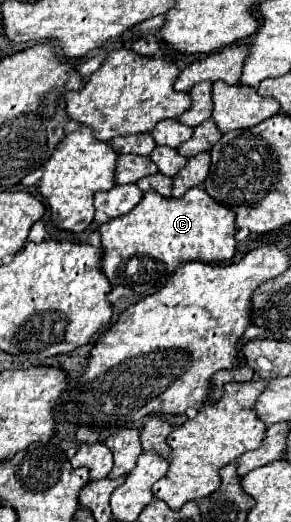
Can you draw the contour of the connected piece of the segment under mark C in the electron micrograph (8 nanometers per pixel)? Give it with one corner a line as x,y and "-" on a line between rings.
192,187
180,199
164,199
154,191
146,193
142,201
128,213
116,219
110,219
106,225
98,227
102,235
104,259
102,271
110,279
112,285
134,287
134,291
150,295
156,293
164,283
174,275
176,267
188,261
204,261
204,263
222,263
230,261
236,253
236,217
228,207
216,203
202,187

